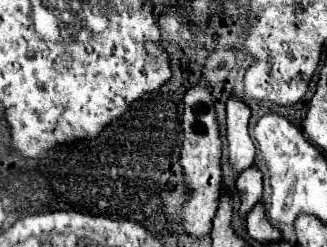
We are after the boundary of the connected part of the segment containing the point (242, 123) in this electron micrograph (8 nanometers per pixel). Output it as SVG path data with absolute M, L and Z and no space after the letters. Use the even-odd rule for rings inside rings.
M230 98L226 104L226 138L228 138L228 158L234 174L242 174L254 162L254 144L248 136L250 108L238 100Z

